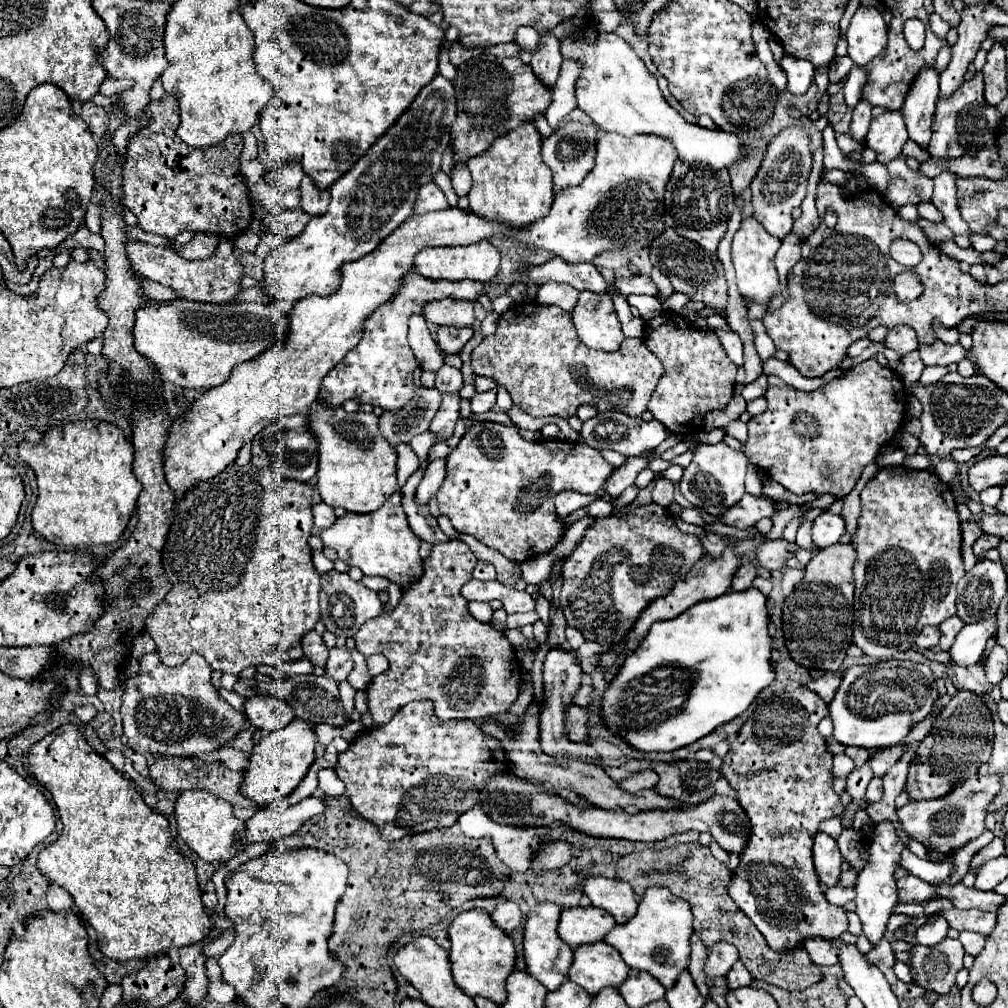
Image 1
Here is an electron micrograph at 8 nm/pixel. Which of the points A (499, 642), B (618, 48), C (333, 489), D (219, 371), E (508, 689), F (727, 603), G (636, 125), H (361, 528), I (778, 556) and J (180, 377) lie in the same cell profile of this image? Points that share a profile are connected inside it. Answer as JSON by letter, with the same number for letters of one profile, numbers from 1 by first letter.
{"A":1,"B":2,"C":3,"D":4,"E":1,"F":5,"G":2,"H":6,"I":7,"J":4}

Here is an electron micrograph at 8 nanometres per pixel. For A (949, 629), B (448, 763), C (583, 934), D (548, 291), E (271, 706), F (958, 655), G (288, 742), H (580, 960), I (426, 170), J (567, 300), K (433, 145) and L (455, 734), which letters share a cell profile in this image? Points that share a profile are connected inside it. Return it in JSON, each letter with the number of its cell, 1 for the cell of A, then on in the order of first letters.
{"A":1,"B":2,"C":3,"D":4,"E":5,"F":6,"G":7,"H":8,"I":9,"J":4,"K":9,"L":2}

